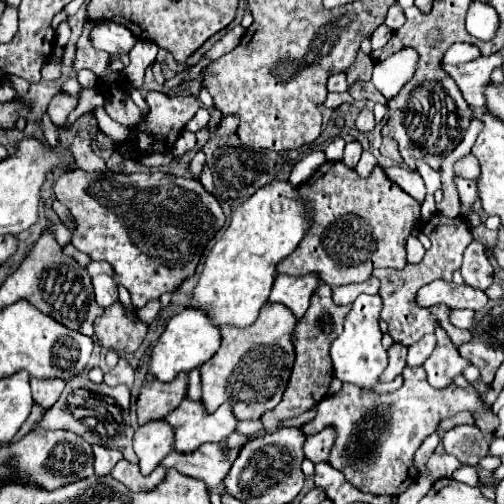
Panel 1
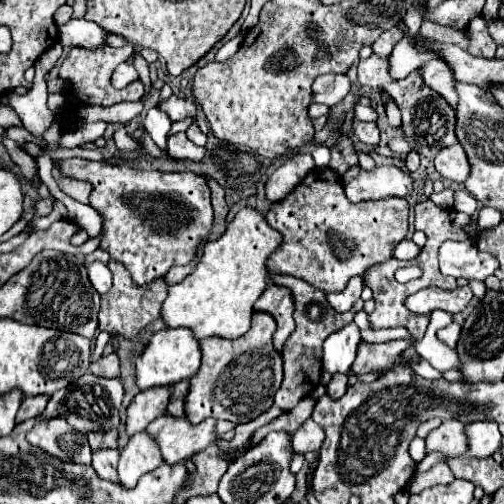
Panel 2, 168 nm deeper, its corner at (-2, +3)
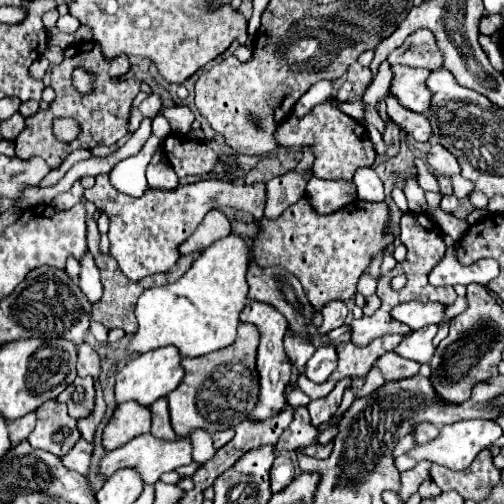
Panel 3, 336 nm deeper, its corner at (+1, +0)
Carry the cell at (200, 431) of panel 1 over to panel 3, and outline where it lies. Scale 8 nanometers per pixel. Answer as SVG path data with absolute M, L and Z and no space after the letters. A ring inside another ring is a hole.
M144 434L144 436L136 436L134 440L130 440L128 444L116 448L116 450L110 450L106 452L106 458L100 466L100 472L104 476L110 476L112 472L120 470L120 468L138 468L142 480L146 480L146 484L154 484L158 482L160 474L164 472L172 472L176 470L178 466L184 466L184 464L192 464L192 442L190 438L176 438L176 440L162 440L162 438L156 438L152 434Z

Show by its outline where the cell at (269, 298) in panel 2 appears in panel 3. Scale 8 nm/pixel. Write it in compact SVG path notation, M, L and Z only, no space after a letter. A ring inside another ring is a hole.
M250 300L246 304L246 308L240 312L240 320L250 322L250 324L258 326L258 330L260 330L260 348L258 348L258 360L256 360L258 368L260 368L260 404L256 404L256 412L252 412L250 418L266 420L284 408L282 392L292 376L292 366L284 352L284 334L288 330L288 322L284 320L284 316L280 312L276 312L276 308L264 304L264 302L254 302L254 300Z

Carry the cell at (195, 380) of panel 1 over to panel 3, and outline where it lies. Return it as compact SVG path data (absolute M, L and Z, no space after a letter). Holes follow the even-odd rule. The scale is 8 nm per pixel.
M166 398L156 400L156 404L152 404L150 410L152 410L152 434L156 434L156 438L164 438L164 440L178 438L172 430L172 424L170 424L168 400Z

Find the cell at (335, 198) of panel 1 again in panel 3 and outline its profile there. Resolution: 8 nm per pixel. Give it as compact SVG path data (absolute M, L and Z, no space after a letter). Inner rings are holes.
M300 198L296 204L286 208L276 220L268 220L266 216L258 222L260 232L254 240L252 246L252 256L258 266L282 266L284 270L292 272L300 284L304 286L304 292L308 300L312 302L314 308L322 308L330 300L348 300L352 294L356 294L356 284L362 272L370 266L372 258L382 252L386 246L392 244L392 238L388 236L388 226L390 222L390 208L386 202L362 202L358 200L356 204L348 204L338 212L332 214L318 214L308 198Z

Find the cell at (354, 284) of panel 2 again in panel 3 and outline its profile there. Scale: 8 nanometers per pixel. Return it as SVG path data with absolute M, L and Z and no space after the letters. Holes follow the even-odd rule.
M336 300L336 302L328 302L320 312L322 312L324 322L322 322L322 326L318 328L318 332L320 332L320 334L326 334L326 332L330 332L332 328L338 328L338 326L344 324L346 314L348 314L348 308L346 308L346 302Z

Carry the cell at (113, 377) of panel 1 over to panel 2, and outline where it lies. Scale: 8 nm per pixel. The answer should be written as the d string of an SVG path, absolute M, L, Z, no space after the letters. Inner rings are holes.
M115 353L103 355L99 361L91 363L91 373L97 377L119 377L119 357Z

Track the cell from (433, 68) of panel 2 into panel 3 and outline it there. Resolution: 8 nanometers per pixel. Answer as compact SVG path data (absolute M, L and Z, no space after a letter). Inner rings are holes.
M392 66L394 82L390 92L414 112L430 112L432 92L426 86L430 70L426 68L410 68L410 66Z

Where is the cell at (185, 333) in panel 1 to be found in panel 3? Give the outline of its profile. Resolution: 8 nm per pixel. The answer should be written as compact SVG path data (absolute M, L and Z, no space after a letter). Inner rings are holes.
M164 346L164 348L138 354L116 376L116 402L122 404L128 400L136 400L144 406L150 406L158 398L168 396L174 388L178 388L182 378L184 378L184 366L182 366L182 356L178 348Z

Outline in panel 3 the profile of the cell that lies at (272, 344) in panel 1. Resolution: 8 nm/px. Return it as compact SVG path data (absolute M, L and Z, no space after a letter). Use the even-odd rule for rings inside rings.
M240 324L238 338L220 352L210 352L196 358L184 358L186 376L182 384L168 394L172 428L178 436L202 428L210 434L228 430L240 424L258 404L260 378L256 370L256 352L260 344L260 332L254 324Z

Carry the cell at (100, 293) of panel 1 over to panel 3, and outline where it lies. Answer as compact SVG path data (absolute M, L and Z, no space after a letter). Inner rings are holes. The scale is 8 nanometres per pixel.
M86 250L86 254L82 256L82 260L80 260L80 268L82 268L82 270L80 270L80 280L78 280L80 288L84 290L84 294L88 296L88 300L92 300L92 302L100 300L100 296L102 296L100 268L96 266L94 256L92 256L90 250Z

